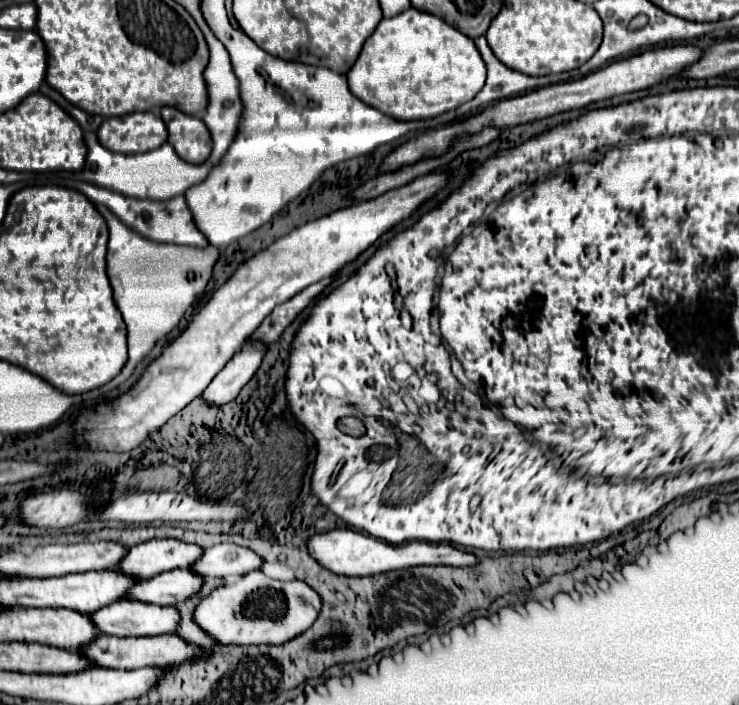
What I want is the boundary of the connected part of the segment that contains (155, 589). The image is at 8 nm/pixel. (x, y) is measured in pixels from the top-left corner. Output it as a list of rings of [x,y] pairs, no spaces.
[[[173,569],[173,571],[167,571],[167,573],[159,573],[157,577],[139,581],[139,585],[133,585],[133,589],[129,589],[127,597],[123,597],[123,599],[153,603],[153,605],[175,605],[177,601],[185,601],[187,597],[197,593],[201,589],[201,585],[203,585],[203,579],[197,577],[193,571],[189,571],[189,569]]]

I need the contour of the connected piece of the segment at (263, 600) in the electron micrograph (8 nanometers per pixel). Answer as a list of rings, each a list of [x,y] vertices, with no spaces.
[[[261,571],[213,589],[193,611],[193,621],[219,645],[283,645],[307,631],[321,611],[319,595],[303,581],[275,581]]]

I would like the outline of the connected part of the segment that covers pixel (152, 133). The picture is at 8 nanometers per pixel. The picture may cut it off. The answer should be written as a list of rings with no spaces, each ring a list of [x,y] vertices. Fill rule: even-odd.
[[[131,113],[105,119],[97,137],[113,153],[147,153],[167,141],[167,127],[155,113]]]

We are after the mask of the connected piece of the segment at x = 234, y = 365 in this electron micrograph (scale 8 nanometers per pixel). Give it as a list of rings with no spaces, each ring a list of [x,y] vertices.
[[[245,343],[243,349],[231,357],[227,369],[221,369],[203,391],[203,401],[207,405],[227,405],[227,401],[233,401],[239,395],[239,389],[243,389],[243,385],[247,385],[247,381],[255,375],[263,355],[265,349],[261,343]]]

